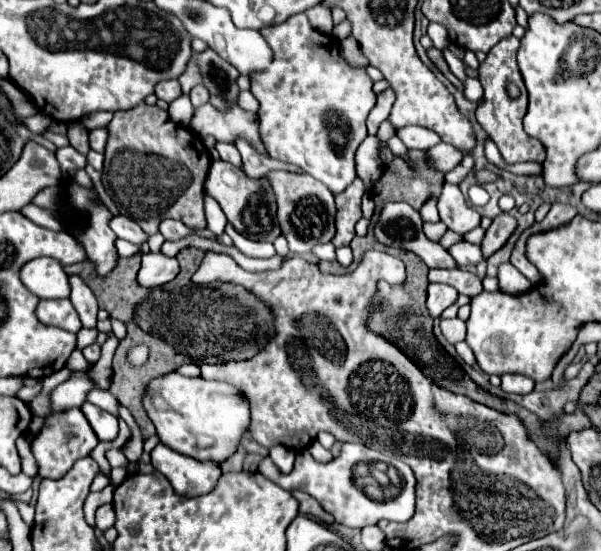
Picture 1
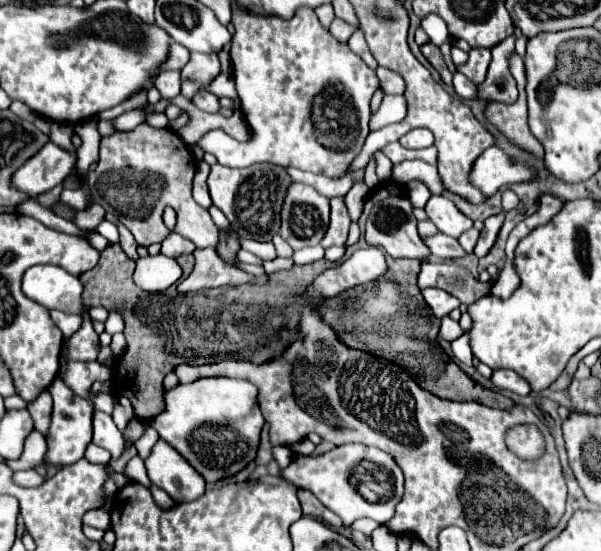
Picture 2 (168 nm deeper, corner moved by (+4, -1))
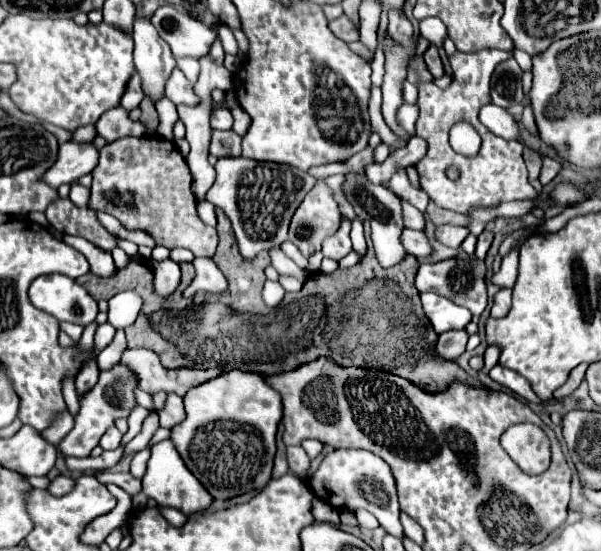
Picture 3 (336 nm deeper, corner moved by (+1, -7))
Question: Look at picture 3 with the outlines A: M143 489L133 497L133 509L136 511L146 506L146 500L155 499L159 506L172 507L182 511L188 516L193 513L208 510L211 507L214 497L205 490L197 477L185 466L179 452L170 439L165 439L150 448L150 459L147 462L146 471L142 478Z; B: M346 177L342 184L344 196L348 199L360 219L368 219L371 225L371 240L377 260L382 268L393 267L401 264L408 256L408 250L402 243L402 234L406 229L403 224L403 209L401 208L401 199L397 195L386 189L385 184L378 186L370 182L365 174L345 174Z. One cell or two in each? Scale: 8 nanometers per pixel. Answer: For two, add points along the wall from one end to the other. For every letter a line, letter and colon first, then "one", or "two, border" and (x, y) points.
A: one
B: one

